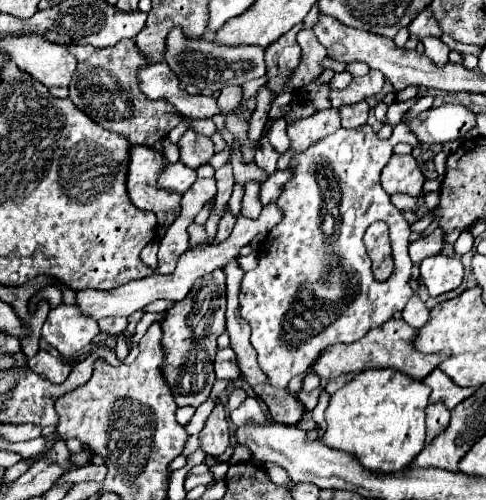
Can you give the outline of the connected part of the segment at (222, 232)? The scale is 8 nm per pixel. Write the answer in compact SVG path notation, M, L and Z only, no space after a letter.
M229 210L225 212L225 216L221 218L221 222L219 222L219 228L217 228L217 236L215 236L215 242L213 244L217 244L217 242L223 242L229 234L231 234L231 230L233 230L233 226L235 226L235 218L229 214Z

